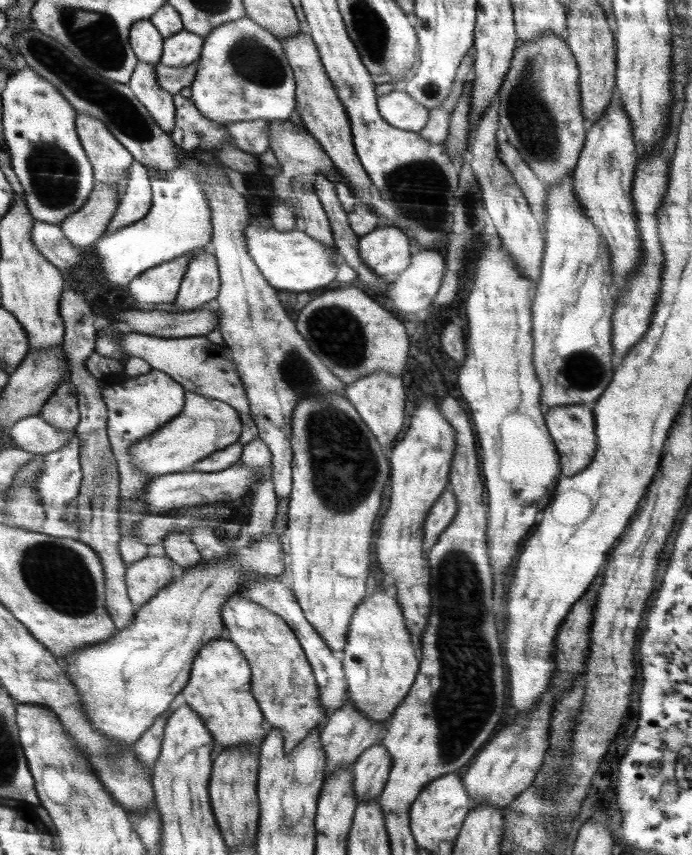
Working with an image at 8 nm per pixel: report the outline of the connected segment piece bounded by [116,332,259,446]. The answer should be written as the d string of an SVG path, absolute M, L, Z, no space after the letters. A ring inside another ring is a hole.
M132 332L116 337L122 345L122 350L129 356L138 356L162 372L169 373L176 381L186 389L186 392L195 392L202 396L221 400L232 406L239 412L242 421L242 432L237 440L242 446L252 442L259 437L256 424L251 417L249 400L244 388L244 383L236 370L236 363L233 361L231 350L226 350L224 342L212 344L205 336L192 336L183 338L156 338L146 334Z

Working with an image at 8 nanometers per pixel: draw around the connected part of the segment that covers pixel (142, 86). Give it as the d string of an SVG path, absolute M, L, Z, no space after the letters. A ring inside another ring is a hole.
M139 62L135 74L131 77L129 88L136 99L145 106L154 122L164 132L170 134L176 124L175 104L172 94L163 90L156 82L154 64Z

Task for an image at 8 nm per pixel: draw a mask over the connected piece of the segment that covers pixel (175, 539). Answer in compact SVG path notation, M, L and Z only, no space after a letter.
M170 533L161 545L164 546L166 555L184 570L192 569L192 567L204 563L200 551L194 546L188 533Z

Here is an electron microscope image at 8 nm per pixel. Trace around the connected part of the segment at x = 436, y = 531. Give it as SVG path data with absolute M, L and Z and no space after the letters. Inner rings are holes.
M448 488L436 499L424 522L422 528L424 530L424 539L422 540L424 558L428 558L428 552L437 543L447 526L450 526L456 513L456 497Z

